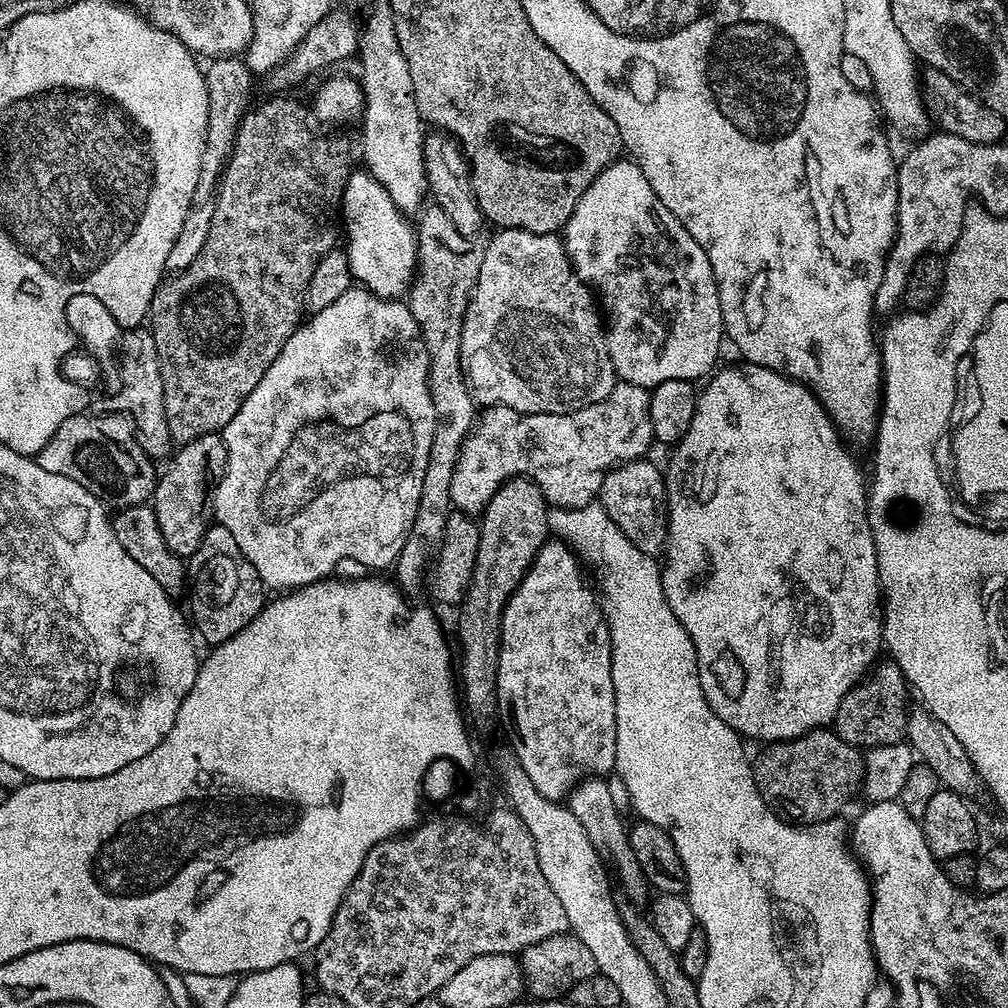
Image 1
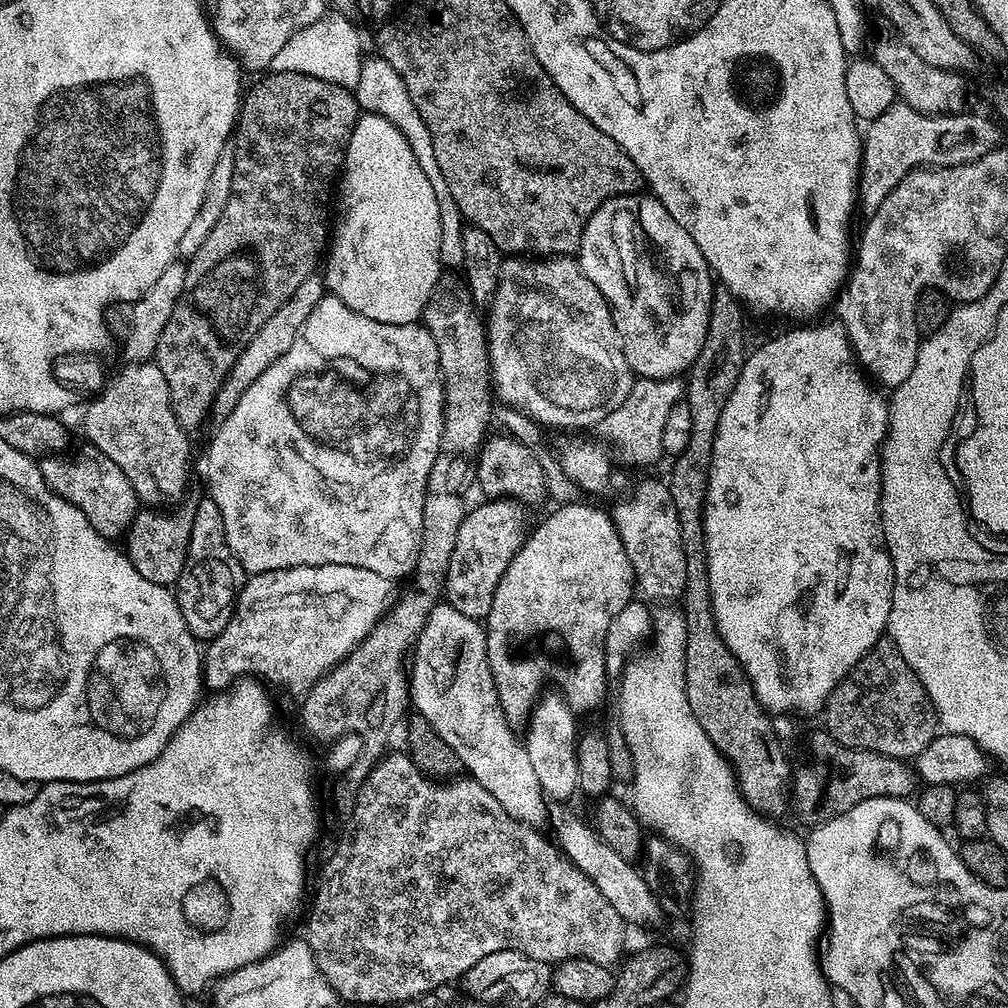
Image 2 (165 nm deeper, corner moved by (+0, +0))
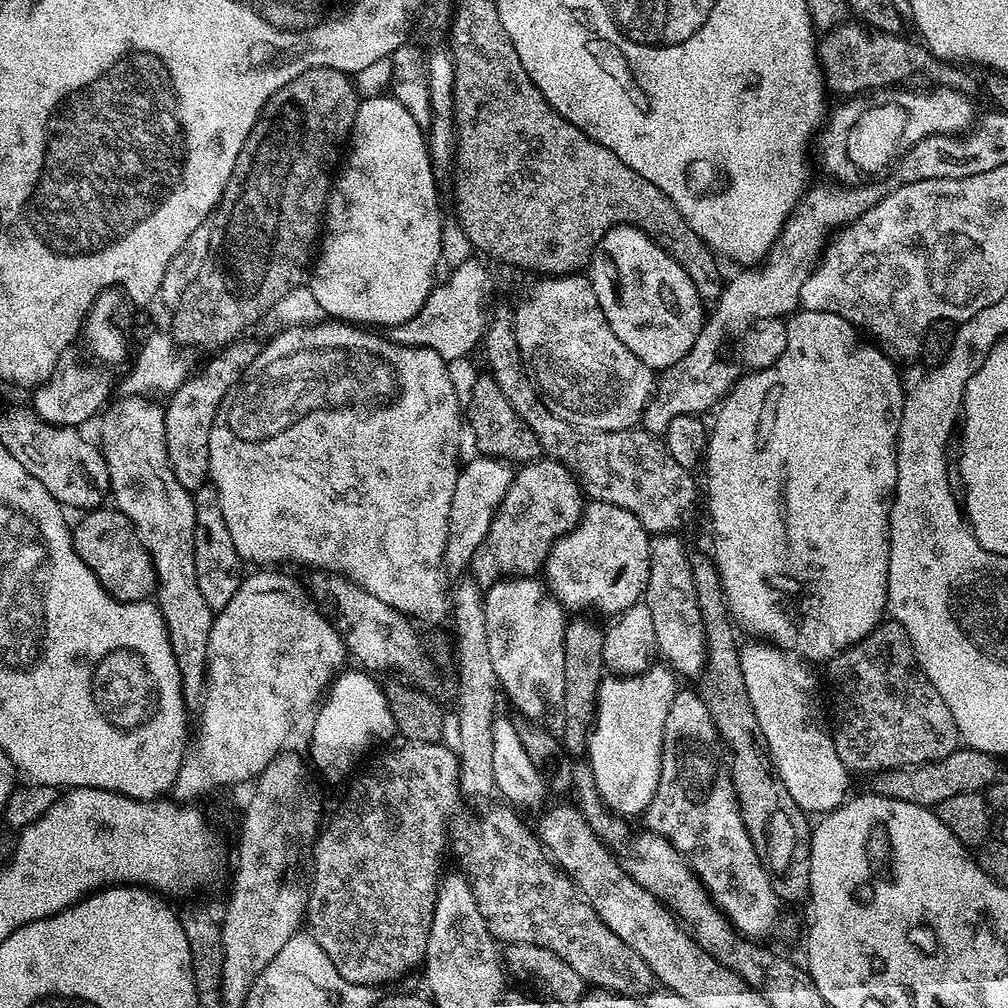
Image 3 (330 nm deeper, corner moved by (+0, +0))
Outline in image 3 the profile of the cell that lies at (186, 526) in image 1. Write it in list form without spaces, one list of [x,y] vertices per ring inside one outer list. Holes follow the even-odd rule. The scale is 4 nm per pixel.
[[[101,506],[95,510],[85,511],[81,516],[84,517],[71,529],[72,545],[78,558],[82,558],[82,562],[86,562],[86,566],[90,566],[90,570],[96,575],[98,582],[115,600],[134,602],[149,599],[156,590],[156,571],[150,554],[144,548],[144,543],[136,536],[136,527],[126,518],[126,514],[122,514],[112,506]]]

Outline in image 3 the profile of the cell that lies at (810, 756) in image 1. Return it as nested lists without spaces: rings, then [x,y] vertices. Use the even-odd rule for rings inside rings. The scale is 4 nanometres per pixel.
[[[961,746],[933,764],[923,764],[917,768],[892,768],[888,772],[879,773],[873,779],[876,781],[873,782],[871,791],[891,800],[935,809],[936,805],[946,802],[946,798],[954,798],[954,794],[983,793],[1001,779],[1000,763],[991,752],[979,752],[977,748]]]

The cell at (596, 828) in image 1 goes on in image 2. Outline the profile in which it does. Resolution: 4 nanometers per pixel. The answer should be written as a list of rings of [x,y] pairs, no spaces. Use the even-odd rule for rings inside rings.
[[[545,691],[533,704],[531,715],[526,721],[528,733],[523,733],[522,743],[526,754],[530,754],[530,763],[534,765],[534,775],[537,776],[545,797],[552,802],[568,802],[571,801],[571,796],[577,795],[578,792],[577,717],[565,703],[559,691],[551,691],[548,693]]]

